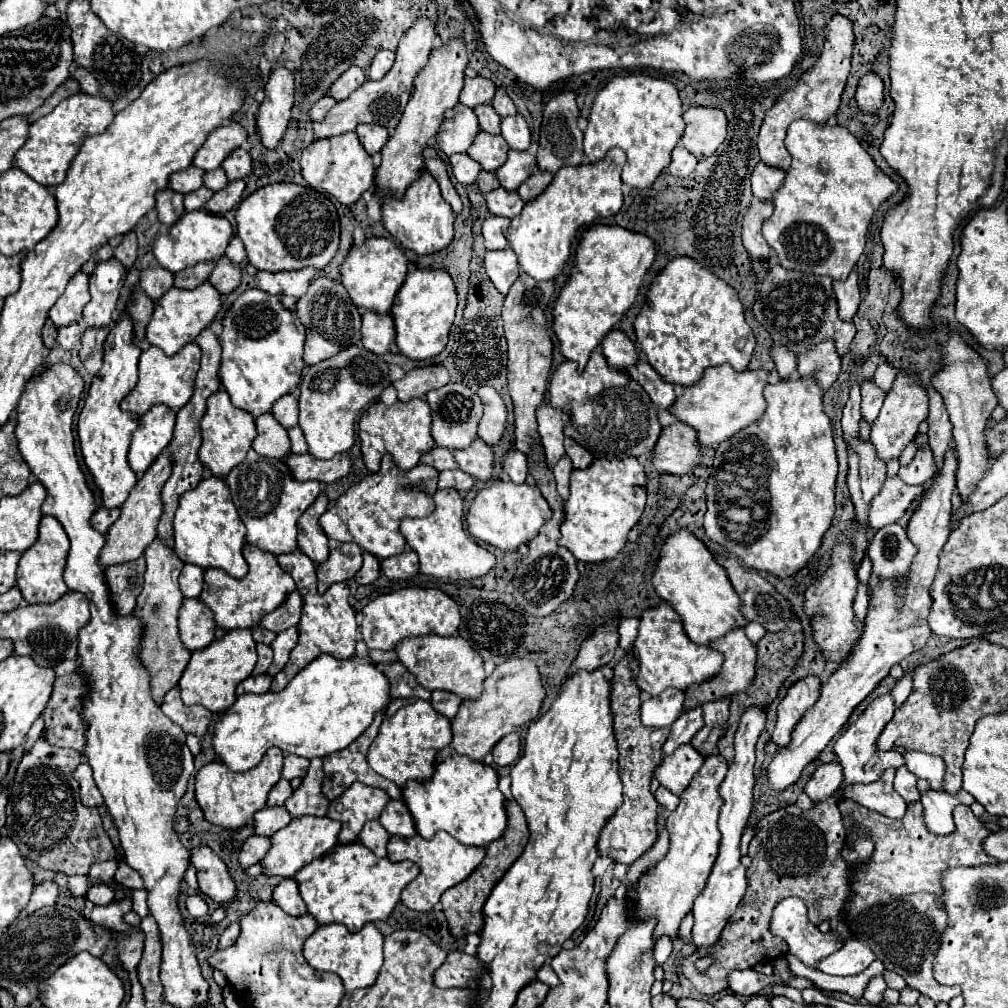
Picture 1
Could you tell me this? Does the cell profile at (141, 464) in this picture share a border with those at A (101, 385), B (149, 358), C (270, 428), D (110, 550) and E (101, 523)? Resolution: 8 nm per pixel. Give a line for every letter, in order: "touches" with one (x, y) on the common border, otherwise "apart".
A: touches (129, 446)
B: touches (158, 403)
C: apart
D: touches (153, 462)
E: apart

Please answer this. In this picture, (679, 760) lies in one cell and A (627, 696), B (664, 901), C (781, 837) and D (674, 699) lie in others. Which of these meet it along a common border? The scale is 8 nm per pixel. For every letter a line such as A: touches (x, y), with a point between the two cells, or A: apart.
A: touches (656, 767)
B: touches (692, 778)
C: apart
D: apart

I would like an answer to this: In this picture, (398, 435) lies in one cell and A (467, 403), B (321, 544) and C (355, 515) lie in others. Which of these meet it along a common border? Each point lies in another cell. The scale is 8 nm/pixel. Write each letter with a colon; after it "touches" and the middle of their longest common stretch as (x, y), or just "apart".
A: touches (431, 421)
B: apart
C: touches (396, 463)

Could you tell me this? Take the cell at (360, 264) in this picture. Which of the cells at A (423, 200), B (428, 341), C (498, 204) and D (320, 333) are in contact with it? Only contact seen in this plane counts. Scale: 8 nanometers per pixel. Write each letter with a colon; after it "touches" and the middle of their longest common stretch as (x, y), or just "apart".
A: touches (394, 239)
B: touches (397, 290)
C: apart
D: touches (349, 296)

